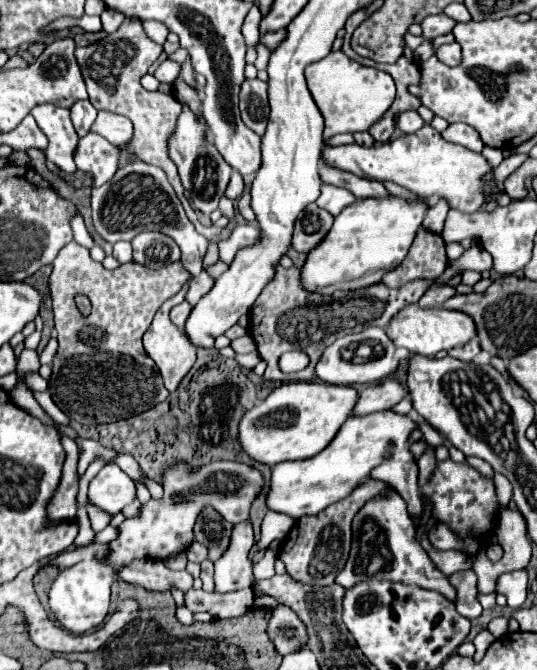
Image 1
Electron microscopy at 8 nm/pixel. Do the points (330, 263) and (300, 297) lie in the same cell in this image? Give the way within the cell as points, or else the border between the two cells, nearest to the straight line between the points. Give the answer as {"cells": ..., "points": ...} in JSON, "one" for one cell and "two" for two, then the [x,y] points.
{"cells":"two","points":[[301,269],[302,284],[310,292],[319,292],[325,295],[331,295],[331,293],[334,293],[335,291],[355,291],[355,289],[362,288]]}

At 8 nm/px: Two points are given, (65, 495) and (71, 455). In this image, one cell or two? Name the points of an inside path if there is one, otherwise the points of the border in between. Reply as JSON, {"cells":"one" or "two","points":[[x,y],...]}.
{"cells":"one","points":[[64,494]]}

